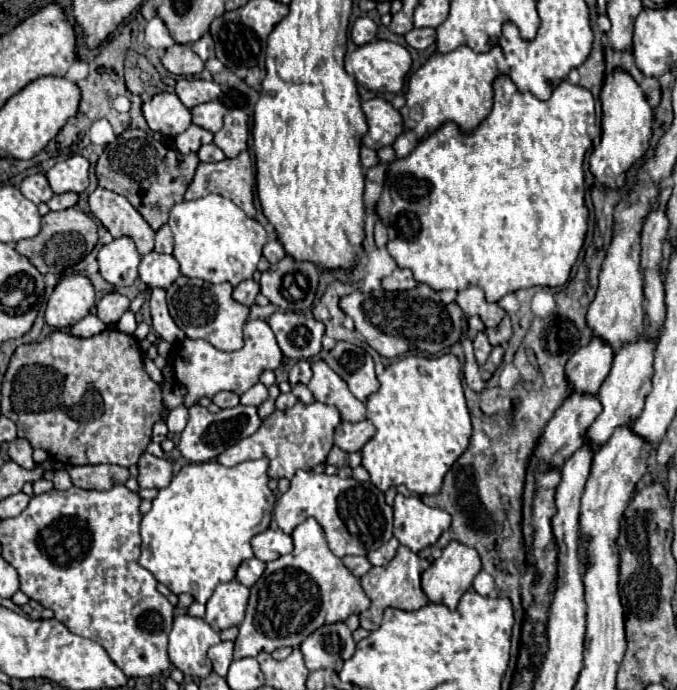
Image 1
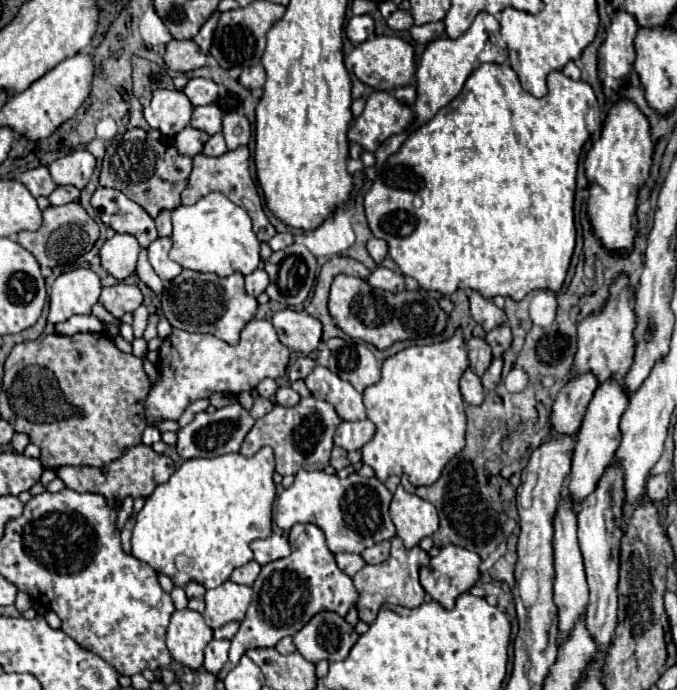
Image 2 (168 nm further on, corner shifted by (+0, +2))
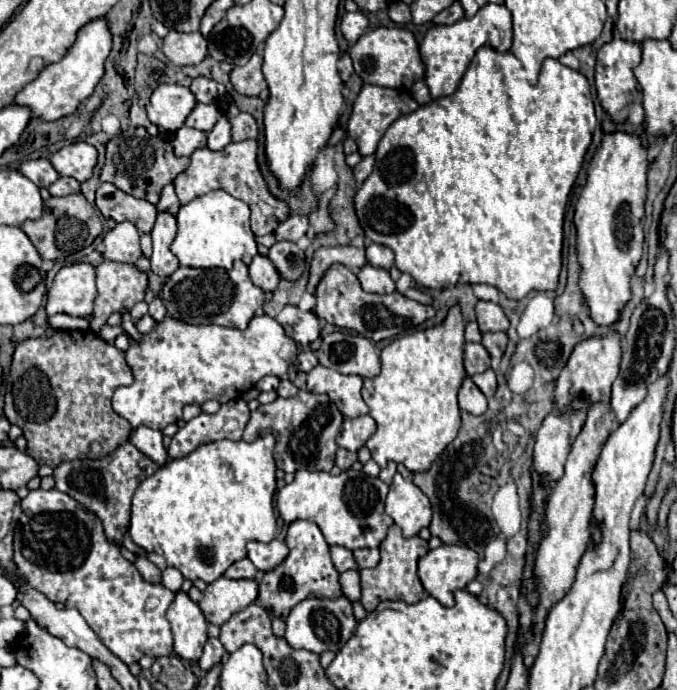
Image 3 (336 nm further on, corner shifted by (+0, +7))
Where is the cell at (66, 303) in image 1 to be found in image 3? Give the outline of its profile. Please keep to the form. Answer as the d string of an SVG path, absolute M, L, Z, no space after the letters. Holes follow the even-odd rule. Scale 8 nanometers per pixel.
M73 263L65 265L53 279L53 285L47 293L47 315L67 313L71 317L87 317L93 313L93 301L97 297L95 287L95 267L89 263Z

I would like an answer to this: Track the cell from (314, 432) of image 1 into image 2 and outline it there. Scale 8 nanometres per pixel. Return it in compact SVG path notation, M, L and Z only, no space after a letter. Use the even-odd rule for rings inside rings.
M315 396L301 398L293 408L285 408L277 404L269 414L265 414L263 418L255 422L251 432L245 436L239 452L251 458L263 446L271 446L275 452L275 470L281 476L297 474L301 468L323 470L329 464L329 456L333 448L333 434L339 424L341 424L341 418L337 416L335 408L329 402L319 400Z

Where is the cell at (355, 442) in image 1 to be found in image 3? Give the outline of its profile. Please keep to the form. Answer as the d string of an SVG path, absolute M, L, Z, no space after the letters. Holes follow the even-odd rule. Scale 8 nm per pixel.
M361 415L355 419L345 419L341 425L341 433L337 437L337 445L347 451L359 451L367 439L375 433L377 425L369 415Z

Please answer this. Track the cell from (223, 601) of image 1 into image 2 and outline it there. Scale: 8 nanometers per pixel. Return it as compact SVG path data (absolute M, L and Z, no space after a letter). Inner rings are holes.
M231 580L223 582L221 586L217 586L213 590L207 590L207 594L205 594L207 608L203 612L207 626L217 630L231 620L241 622L249 608L251 594L253 594L253 590L249 586L241 586Z

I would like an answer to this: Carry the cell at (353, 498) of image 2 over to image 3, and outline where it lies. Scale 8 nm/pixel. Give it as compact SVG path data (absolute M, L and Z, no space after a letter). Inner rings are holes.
M297 471L293 483L285 485L277 493L277 509L285 523L297 519L313 521L321 529L329 545L341 545L347 549L359 547L377 547L387 529L393 525L393 519L385 513L385 497L389 487L379 477L369 477L357 471L343 471L337 477L321 471Z

